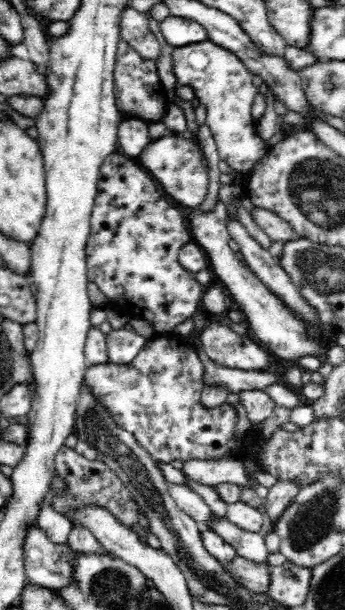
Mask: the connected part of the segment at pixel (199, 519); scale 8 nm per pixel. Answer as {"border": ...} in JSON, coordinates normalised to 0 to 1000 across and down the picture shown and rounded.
{"border":[[[493,792],[487,797],[493,810],[519,833],[533,836],[536,843],[545,843],[586,869],[612,870],[620,843],[588,816],[554,800]]]}

